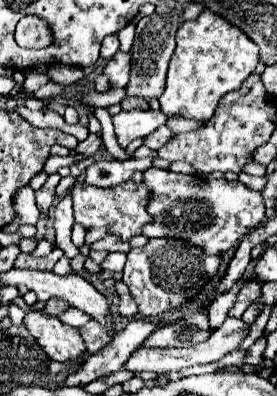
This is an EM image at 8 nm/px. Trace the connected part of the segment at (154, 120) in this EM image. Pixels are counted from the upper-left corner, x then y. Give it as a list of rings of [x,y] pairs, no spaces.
[[[136,107],[132,111],[122,111],[114,115],[112,123],[114,123],[118,143],[126,147],[130,141],[138,137],[148,137],[152,131],[162,127],[166,123],[166,115],[162,111]]]

